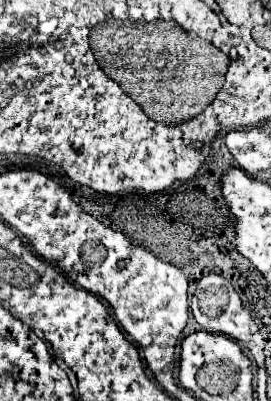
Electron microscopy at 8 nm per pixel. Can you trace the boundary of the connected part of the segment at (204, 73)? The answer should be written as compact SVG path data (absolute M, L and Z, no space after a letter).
M119 22L121 30L115 32L101 32L99 42L91 42L93 54L97 54L97 66L137 102L149 118L163 124L181 124L197 114L201 114L215 98L217 90L223 86L223 76L229 66L229 58L221 54L219 48L201 40L195 32L183 30L177 22Z

